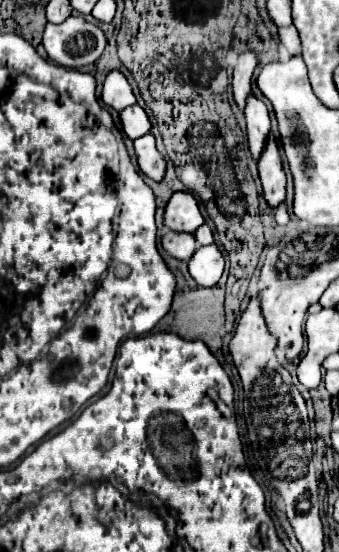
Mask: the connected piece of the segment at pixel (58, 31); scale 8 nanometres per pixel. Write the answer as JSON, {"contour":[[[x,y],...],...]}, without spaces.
{"contour":[[[70,16],[62,24],[46,24],[42,46],[46,48],[52,62],[64,68],[80,68],[98,60],[98,56],[102,54],[106,46],[106,38],[104,38],[104,32],[96,24],[86,22],[82,16]]]}

